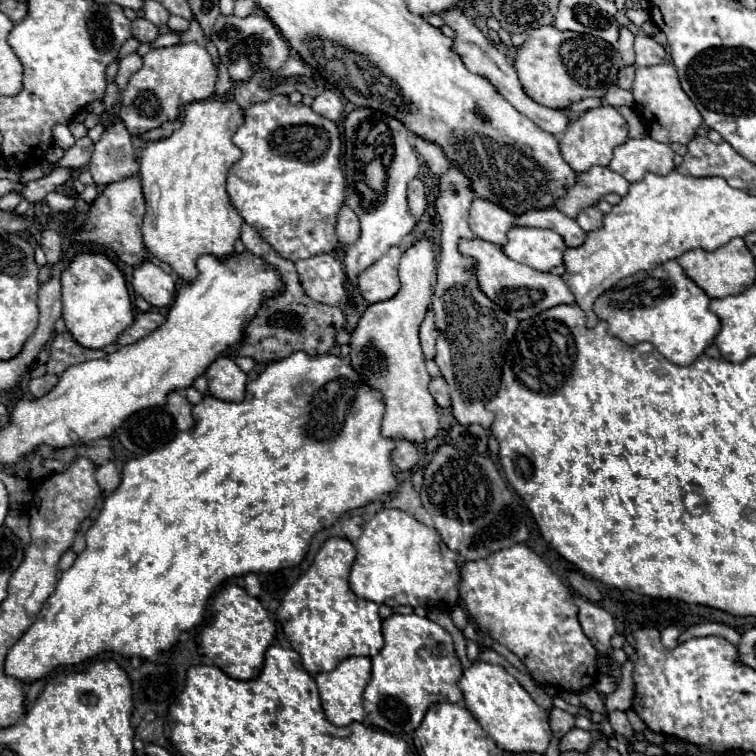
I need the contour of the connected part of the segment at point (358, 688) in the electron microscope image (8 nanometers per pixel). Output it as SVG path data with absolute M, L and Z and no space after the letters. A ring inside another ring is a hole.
M348 657L332 673L328 671L328 673L316 675L316 683L318 683L320 699L322 699L322 709L332 725L344 727L344 725L364 719L362 695L364 695L368 681L370 681L370 659L368 657Z

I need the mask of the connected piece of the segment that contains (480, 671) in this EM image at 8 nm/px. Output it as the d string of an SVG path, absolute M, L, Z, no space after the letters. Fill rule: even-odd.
M474 661L472 667L464 669L458 687L462 689L466 709L478 719L482 729L496 741L496 745L502 751L538 753L538 755L546 753L548 743L552 739L552 729L546 719L546 713L504 667Z

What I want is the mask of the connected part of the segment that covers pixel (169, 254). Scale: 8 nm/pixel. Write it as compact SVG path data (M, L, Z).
M196 101L186 105L182 127L176 133L168 139L150 141L140 155L140 179L146 199L144 247L188 283L196 279L196 259L200 255L210 253L228 259L240 237L242 217L226 193L226 175L242 157L232 143L232 133L242 121L244 115L234 101Z

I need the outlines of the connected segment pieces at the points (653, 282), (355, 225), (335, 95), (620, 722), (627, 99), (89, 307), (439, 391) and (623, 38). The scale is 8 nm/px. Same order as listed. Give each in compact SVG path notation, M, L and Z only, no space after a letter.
M666 261L652 271L640 271L618 281L594 301L594 313L600 321L608 323L608 333L628 347L648 341L670 363L690 365L714 343L714 335L720 329L720 321L708 309L708 303L708 295L682 273L680 265Z
M342 205L338 211L336 233L338 233L338 241L346 243L346 245L352 245L356 241L356 237L360 235L360 221L348 205Z
M326 89L324 93L320 93L314 103L312 103L312 109L330 119L330 121L340 121L342 117L342 99L340 99L340 93L336 89Z
M610 711L610 725L612 725L612 729L614 729L614 733L616 735L622 735L622 737L626 737L626 739L630 739L632 737L632 725L630 725L630 721L628 721L628 717L626 717L626 713L624 711Z
M610 85L606 95L602 97L602 103L600 105L612 105L612 107L620 107L620 105L634 105L634 97L630 91L624 91L620 89L618 85Z
M80 253L62 273L62 303L64 303L64 323L76 343L88 349L112 349L118 343L118 335L122 335L134 321L130 295L118 267L102 253Z
M434 377L430 381L430 393L440 407L450 407L450 393L448 393L448 383L444 381L444 377Z
M622 27L622 29L620 29L620 37L618 37L618 53L622 55L622 65L624 65L624 67L634 65L632 41L634 41L634 35L632 35L626 27Z

